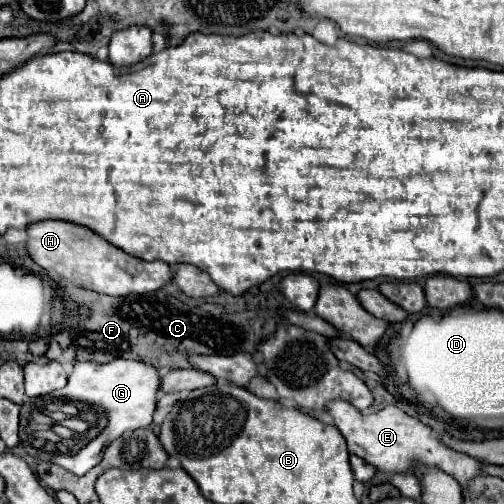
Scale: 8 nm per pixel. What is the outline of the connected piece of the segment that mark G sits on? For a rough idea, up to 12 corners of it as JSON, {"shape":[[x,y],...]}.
{"shape":[[134,359],[78,361],[52,397],[102,407],[78,453],[34,457],[84,475],[126,431],[148,427],[160,377]]}

